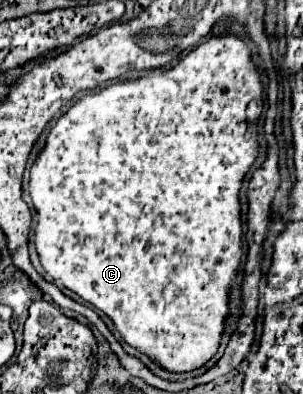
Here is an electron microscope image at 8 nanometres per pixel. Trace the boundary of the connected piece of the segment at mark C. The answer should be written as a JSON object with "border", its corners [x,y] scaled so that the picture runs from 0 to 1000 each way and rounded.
{"border":[[[739,84],[634,124],[568,175],[548,180],[508,175],[455,201],[376,211],[323,236],[277,241],[165,327],[152,373],[139,378],[132,398],[112,409],[99,429],[99,500],[119,525],[112,591],[119,591],[119,632],[139,662],[139,701],[165,711],[162,701],[149,698],[152,688],[185,723],[224,728],[231,739],[257,744],[277,764],[297,764],[310,779],[343,789],[376,815],[383,835],[396,840],[396,850],[422,876],[495,901],[515,921],[528,921],[554,942],[607,947],[667,931],[719,886],[726,850],[739,835],[739,810],[752,799],[752,769],[746,769],[752,734],[779,698],[799,647],[785,485],[799,475],[799,449],[812,444],[851,388],[845,338],[818,327],[812,299],[848,302],[851,266],[832,251],[858,246],[865,246],[865,211],[825,155],[818,119],[759,84]]]}

